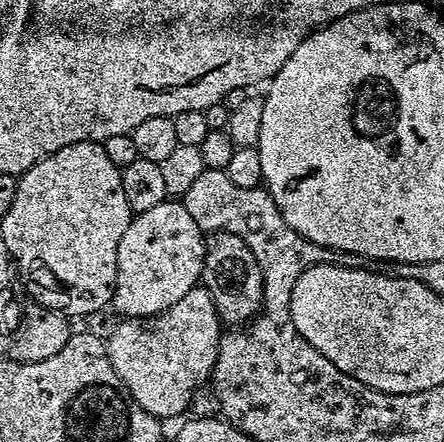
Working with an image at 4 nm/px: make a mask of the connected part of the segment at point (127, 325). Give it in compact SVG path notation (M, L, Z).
M198 285L191 288L184 297L179 297L175 305L157 315L146 315L143 319L125 317L120 322L107 336L105 351L131 397L156 419L168 421L176 415L184 416L190 410L193 398L202 390L201 382L204 379L206 382L213 374L217 345L223 334L223 322L215 309L211 293L203 285Z

